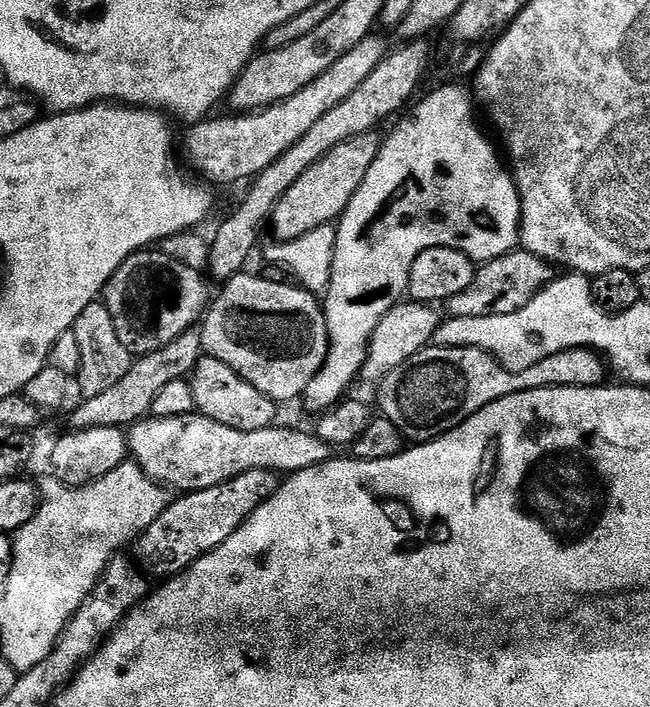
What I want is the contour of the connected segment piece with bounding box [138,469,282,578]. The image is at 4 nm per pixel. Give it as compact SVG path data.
M252 469L234 477L229 483L177 495L169 503L168 508L162 510L162 514L158 514L158 518L154 518L154 522L150 522L148 529L140 533L138 537L141 560L139 563L142 565L143 571L152 578L155 576L171 578L183 574L194 561L201 560L206 554L210 554L215 548L222 546L222 542L226 542L226 538L230 538L230 534L234 534L234 530L242 527L250 518L250 514L254 514L254 510L258 510L258 506L262 502L269 500L279 490L281 483L281 477L275 472L266 469Z

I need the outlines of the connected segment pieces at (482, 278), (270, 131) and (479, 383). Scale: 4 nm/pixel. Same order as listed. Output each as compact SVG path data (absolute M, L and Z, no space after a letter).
M513 250L493 260L483 261L477 267L474 278L462 294L446 301L446 312L449 317L482 318L498 314L514 314L522 310L534 297L554 279L553 265L523 250Z
M381 33L367 35L326 72L314 78L310 86L298 90L298 94L282 102L268 108L259 108L257 112L227 114L217 120L205 118L193 123L189 127L192 129L184 136L184 156L189 164L187 167L213 185L232 184L235 180L248 182L262 174L270 162L282 158L282 154L286 154L286 150L290 150L290 146L294 146L294 142L298 142L298 138L302 138L302 134L306 134L306 130L310 130L318 118L349 97L374 72L378 63L388 56L392 49L388 44L388 34Z
M429 346L420 352L415 352L402 366L398 366L392 373L379 381L380 408L383 419L394 422L405 441L416 444L427 444L445 436L460 424L465 424L474 414L478 414L486 406L506 398L510 394L518 394L535 388L598 388L605 383L606 361L601 353L591 348L571 348L558 350L558 354L550 354L550 358L542 358L530 370L511 372L506 370L486 350L481 348L437 348Z

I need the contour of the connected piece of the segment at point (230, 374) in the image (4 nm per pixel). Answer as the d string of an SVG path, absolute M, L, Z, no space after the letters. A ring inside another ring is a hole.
M201 355L192 371L190 383L194 390L196 412L206 418L240 431L262 430L277 423L277 401L266 398L266 394L262 394L262 390L250 386L250 382L246 382L246 378L242 378L234 370L230 370L230 366L226 366L226 362L218 362L218 358Z

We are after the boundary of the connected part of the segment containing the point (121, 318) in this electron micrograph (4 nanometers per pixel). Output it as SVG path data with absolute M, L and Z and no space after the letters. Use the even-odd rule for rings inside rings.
M159 250L136 252L126 258L126 262L122 262L122 266L118 266L116 273L110 277L102 293L102 302L110 310L110 318L114 318L114 330L122 341L122 346L126 346L133 357L145 356L174 342L178 334L193 331L201 323L210 304L209 281L204 281L202 277L204 276L200 270L190 269Z

